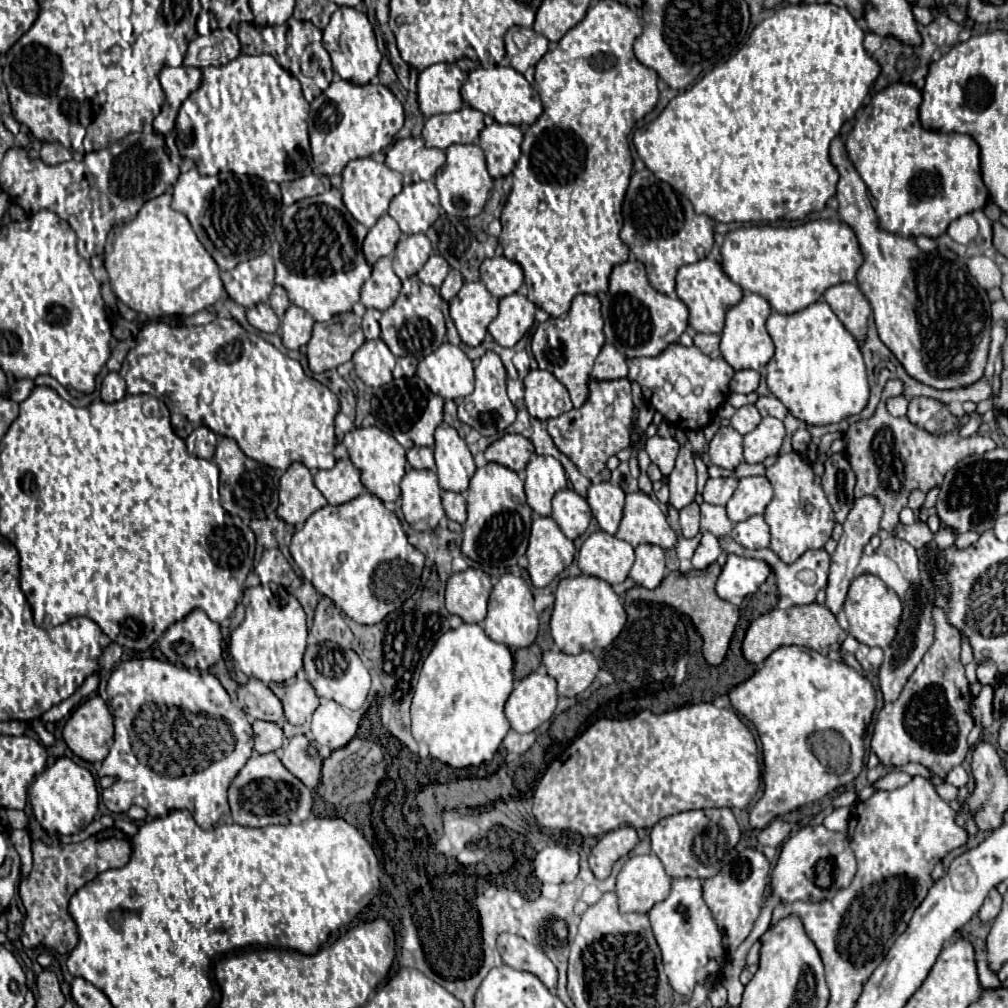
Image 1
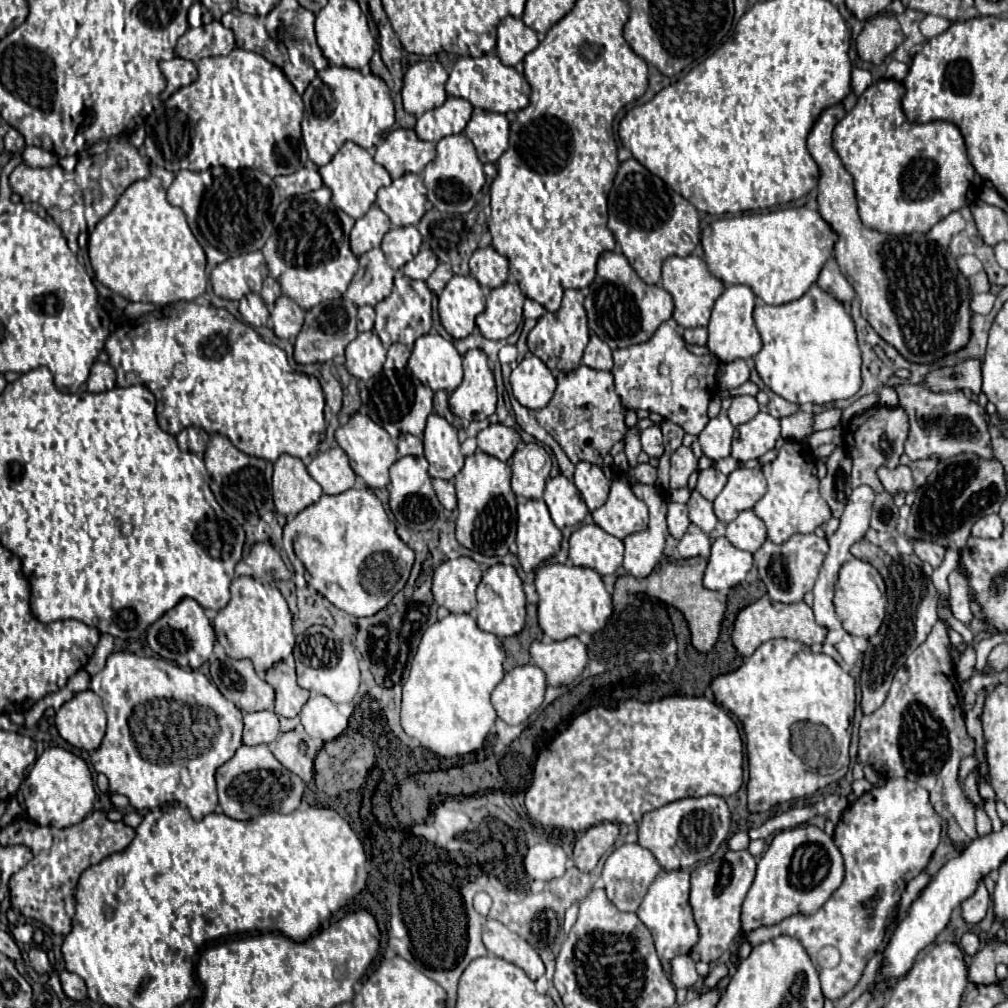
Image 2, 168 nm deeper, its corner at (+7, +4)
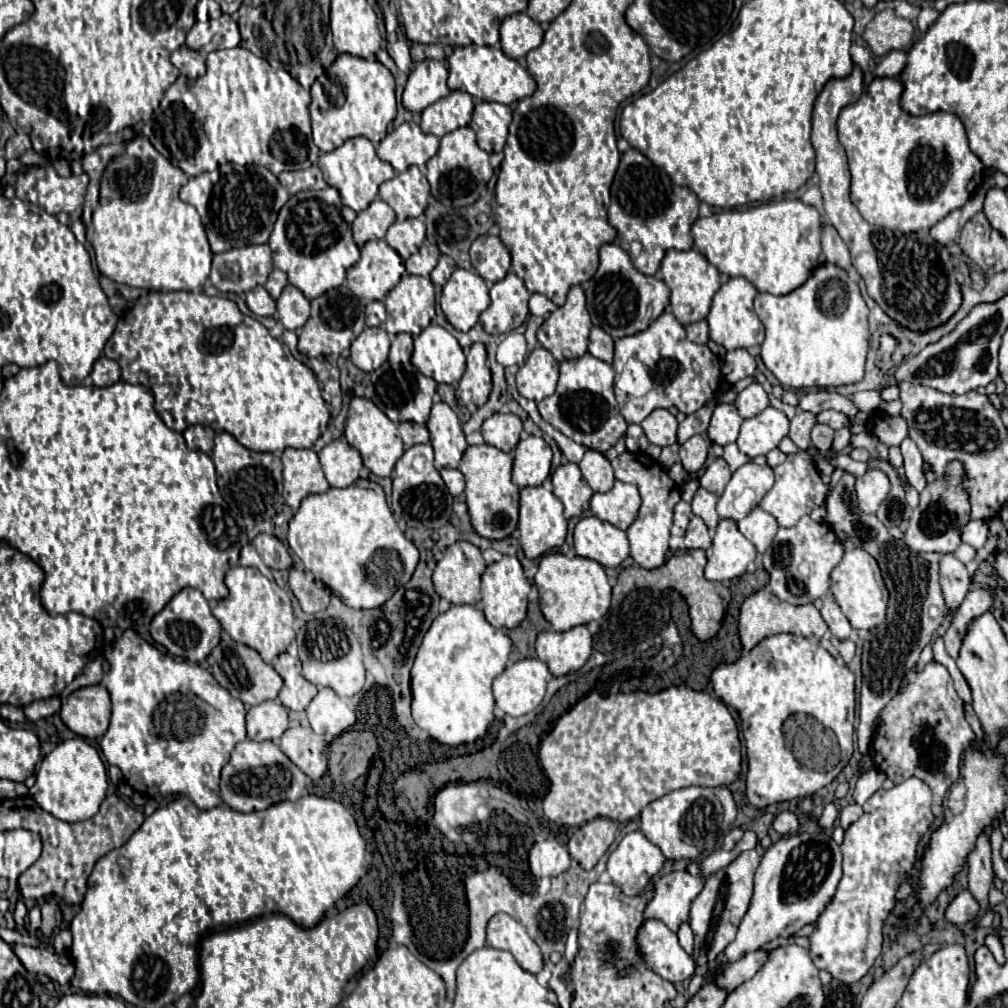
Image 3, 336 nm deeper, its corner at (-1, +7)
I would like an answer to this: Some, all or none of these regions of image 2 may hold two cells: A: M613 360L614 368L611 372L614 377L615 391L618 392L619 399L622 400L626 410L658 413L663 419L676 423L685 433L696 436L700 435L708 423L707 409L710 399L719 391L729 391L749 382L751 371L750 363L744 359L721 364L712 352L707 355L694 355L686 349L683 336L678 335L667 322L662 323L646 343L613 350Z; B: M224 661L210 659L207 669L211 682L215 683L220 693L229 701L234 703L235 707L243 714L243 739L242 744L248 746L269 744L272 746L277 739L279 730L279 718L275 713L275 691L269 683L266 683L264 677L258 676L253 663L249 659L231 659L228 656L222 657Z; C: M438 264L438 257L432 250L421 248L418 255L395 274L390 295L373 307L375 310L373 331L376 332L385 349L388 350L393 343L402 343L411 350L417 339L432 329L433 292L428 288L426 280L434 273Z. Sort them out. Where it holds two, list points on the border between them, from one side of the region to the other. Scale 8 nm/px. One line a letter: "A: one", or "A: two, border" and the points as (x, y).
A: two, border (721, 364), (715, 375), (718, 391)
B: two, border (274, 712), (271, 710), (257, 710), (243, 714)
C: two, border (400, 270), (409, 278), (425, 281)

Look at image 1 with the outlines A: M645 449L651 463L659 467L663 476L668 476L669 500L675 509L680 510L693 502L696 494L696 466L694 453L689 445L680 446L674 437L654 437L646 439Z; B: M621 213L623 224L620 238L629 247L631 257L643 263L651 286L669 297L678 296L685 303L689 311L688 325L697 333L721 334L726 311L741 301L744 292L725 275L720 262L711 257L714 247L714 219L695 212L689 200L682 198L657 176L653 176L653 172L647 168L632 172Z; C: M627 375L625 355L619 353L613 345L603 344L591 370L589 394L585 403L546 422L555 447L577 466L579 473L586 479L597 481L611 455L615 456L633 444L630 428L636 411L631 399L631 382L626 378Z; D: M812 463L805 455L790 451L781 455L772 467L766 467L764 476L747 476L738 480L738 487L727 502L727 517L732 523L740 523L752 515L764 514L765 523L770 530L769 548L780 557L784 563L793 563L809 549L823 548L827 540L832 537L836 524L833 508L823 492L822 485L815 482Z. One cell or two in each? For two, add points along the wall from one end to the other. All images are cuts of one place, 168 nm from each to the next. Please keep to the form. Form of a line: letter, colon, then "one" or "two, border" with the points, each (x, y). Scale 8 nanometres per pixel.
A: two, border (680, 446), (675, 461), (669, 475)
B: two, border (710, 256), (708, 255), (694, 262), (683, 264), (676, 271), (674, 279), (676, 295)
C: two, border (590, 378), (601, 380), (625, 378)
D: two, border (764, 475), (773, 489), (772, 499), (764, 508), (764, 513)

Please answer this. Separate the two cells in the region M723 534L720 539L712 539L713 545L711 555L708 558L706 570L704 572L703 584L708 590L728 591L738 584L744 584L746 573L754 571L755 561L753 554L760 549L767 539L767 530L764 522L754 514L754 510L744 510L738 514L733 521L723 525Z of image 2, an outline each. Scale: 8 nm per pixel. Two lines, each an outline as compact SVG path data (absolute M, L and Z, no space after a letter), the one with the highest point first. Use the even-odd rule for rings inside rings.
M744 510L733 521L723 525L726 539L743 551L754 554L767 539L767 530L764 522L754 514L754 510Z
M724 534L712 539L711 555L704 572L703 584L708 590L728 591L744 584L746 573L754 571L753 554L734 547Z

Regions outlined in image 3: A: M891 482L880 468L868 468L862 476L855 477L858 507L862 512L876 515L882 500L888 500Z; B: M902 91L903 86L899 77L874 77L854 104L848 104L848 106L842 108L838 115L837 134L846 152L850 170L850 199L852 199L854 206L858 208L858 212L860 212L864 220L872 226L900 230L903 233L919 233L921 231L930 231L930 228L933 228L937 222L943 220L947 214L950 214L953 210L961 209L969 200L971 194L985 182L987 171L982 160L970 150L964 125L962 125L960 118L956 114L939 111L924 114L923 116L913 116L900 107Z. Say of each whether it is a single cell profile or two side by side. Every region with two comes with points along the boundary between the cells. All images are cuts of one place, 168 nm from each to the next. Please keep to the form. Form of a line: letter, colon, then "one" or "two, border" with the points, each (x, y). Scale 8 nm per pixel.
A: one
B: one

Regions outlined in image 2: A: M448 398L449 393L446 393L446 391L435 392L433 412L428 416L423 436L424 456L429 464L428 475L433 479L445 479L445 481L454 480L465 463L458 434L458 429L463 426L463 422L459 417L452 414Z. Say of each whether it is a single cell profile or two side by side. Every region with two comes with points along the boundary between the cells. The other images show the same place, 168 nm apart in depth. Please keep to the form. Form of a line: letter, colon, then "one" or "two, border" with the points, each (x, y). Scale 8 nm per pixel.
A: two, border (433, 412), (443, 416), (457, 429)

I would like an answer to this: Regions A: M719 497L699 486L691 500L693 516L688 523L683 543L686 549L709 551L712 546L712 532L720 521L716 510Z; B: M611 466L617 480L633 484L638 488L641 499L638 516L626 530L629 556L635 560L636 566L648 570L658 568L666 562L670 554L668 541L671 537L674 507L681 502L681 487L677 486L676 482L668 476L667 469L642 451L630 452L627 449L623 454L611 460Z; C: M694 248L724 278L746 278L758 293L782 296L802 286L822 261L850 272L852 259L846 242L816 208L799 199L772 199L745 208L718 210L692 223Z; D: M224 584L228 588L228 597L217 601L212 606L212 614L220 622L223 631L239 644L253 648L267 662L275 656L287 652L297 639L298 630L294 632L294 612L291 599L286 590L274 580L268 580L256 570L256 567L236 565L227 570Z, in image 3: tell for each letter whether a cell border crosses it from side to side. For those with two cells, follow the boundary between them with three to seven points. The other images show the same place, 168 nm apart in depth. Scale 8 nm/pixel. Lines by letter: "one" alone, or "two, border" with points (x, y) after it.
A: two, border (693, 515), (697, 515), (712, 531)
B: one
C: two, border (823, 218), (820, 235), (820, 256), (822, 260)
D: one

